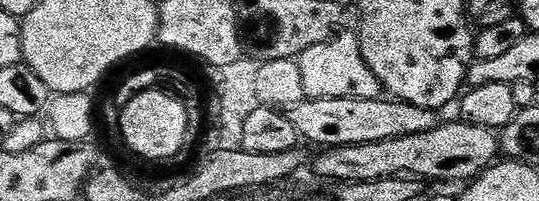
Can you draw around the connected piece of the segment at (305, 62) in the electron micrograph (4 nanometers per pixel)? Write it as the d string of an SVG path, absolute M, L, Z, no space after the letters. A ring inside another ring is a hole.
M353 31L335 34L328 42L320 42L320 46L308 46L302 55L297 57L301 77L304 80L306 96L311 100L320 98L372 98L379 99L383 95L384 86L372 74L368 62L364 62L364 54L360 50L360 42Z

